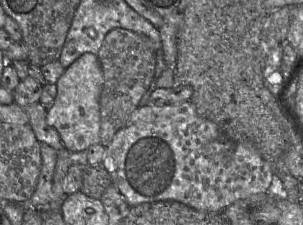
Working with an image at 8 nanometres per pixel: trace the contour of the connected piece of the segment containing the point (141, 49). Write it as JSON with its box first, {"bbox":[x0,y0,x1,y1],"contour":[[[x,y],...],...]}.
{"bbox":[97,28,156,146],"contour":[[[115,28],[106,34],[97,57],[104,76],[104,84],[100,94],[100,144],[107,146],[114,135],[126,125],[131,114],[140,107],[142,97],[154,87],[156,51],[154,44],[145,36],[126,29]]]}

